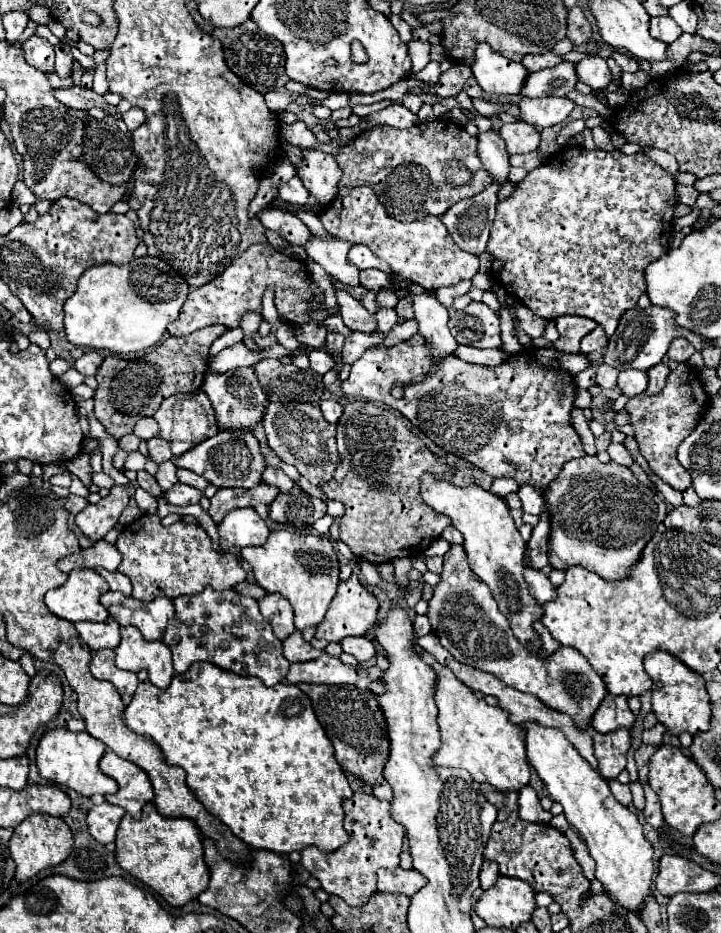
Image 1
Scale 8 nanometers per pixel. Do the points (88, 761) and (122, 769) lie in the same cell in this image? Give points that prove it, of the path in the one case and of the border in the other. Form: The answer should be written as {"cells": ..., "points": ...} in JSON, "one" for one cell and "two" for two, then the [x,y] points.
{"cells":"two","points":[[104,795],[115,794],[118,791],[118,783],[109,776],[106,776],[99,767],[100,760],[104,757],[107,749]]}

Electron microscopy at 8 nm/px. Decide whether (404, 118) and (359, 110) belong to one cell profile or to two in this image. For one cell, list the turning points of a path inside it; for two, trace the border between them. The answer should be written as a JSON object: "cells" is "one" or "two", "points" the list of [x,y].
{"cells":"two","points":[[361,119],[372,112],[380,112],[380,110],[388,108],[392,103]]}

